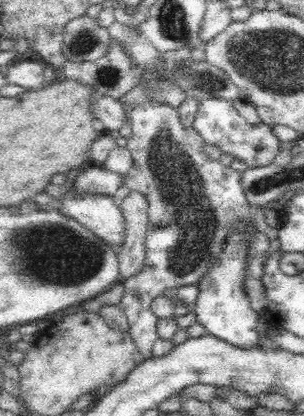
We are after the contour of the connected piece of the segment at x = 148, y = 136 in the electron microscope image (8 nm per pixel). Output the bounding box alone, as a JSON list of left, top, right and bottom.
[107,21,253,359]

